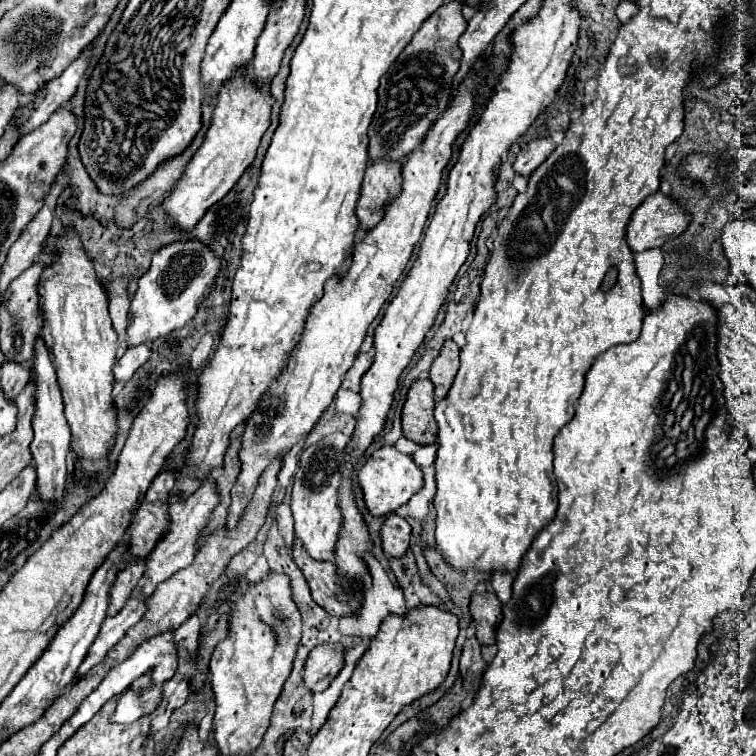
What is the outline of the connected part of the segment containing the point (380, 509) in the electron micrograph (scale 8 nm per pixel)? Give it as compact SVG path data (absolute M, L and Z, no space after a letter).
M384 445L382 449L374 451L368 461L362 465L362 469L358 471L358 485L362 489L362 499L366 509L374 515L374 517L382 517L388 513L394 513L398 507L402 507L414 493L418 493L424 485L422 479L422 471L418 469L418 465L412 461L410 455L400 453L396 447L392 445Z

